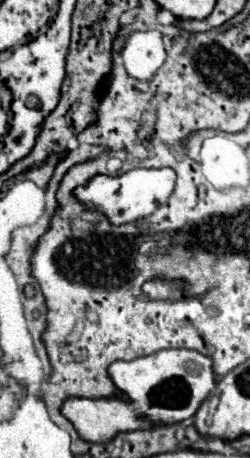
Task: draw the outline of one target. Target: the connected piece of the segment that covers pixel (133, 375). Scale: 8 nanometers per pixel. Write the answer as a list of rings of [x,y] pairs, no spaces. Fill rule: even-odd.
[[[168,348],[168,350],[158,350],[154,354],[136,358],[136,360],[116,360],[108,366],[108,376],[114,382],[116,390],[128,396],[128,400],[122,400],[118,396],[110,398],[66,398],[62,404],[62,416],[66,416],[72,426],[76,428],[78,436],[86,442],[110,442],[114,440],[116,434],[122,432],[134,432],[134,430],[150,430],[154,426],[168,426],[168,424],[178,424],[194,416],[194,412],[200,408],[202,400],[214,390],[216,384],[216,374],[212,370],[212,358],[206,354],[200,354],[196,350],[188,348]]]

